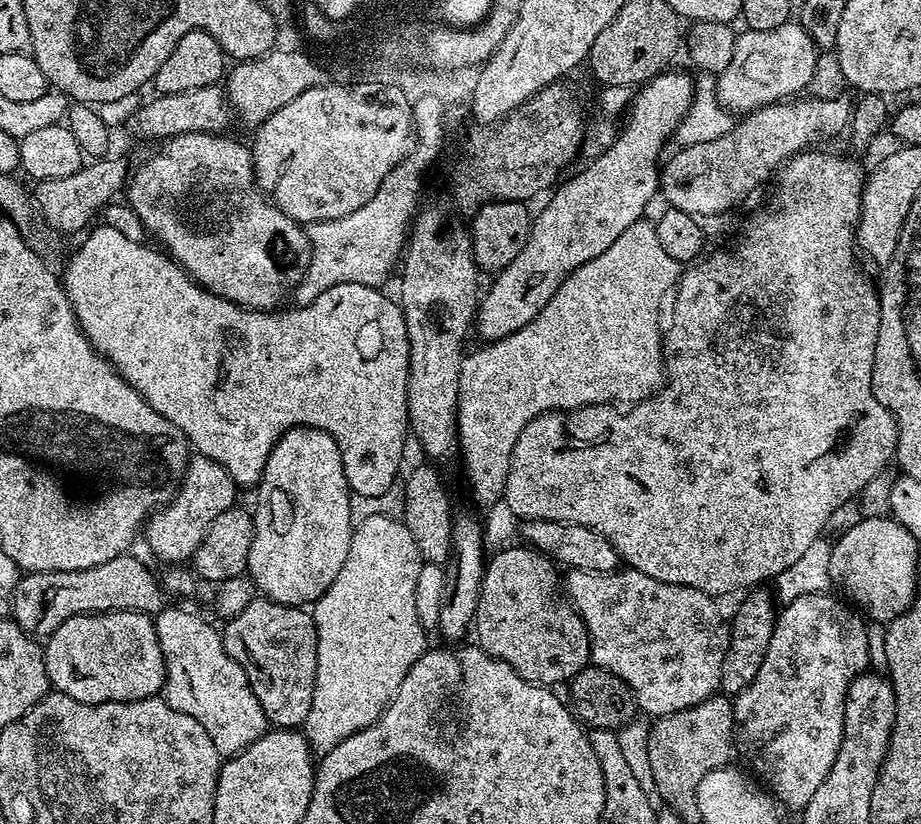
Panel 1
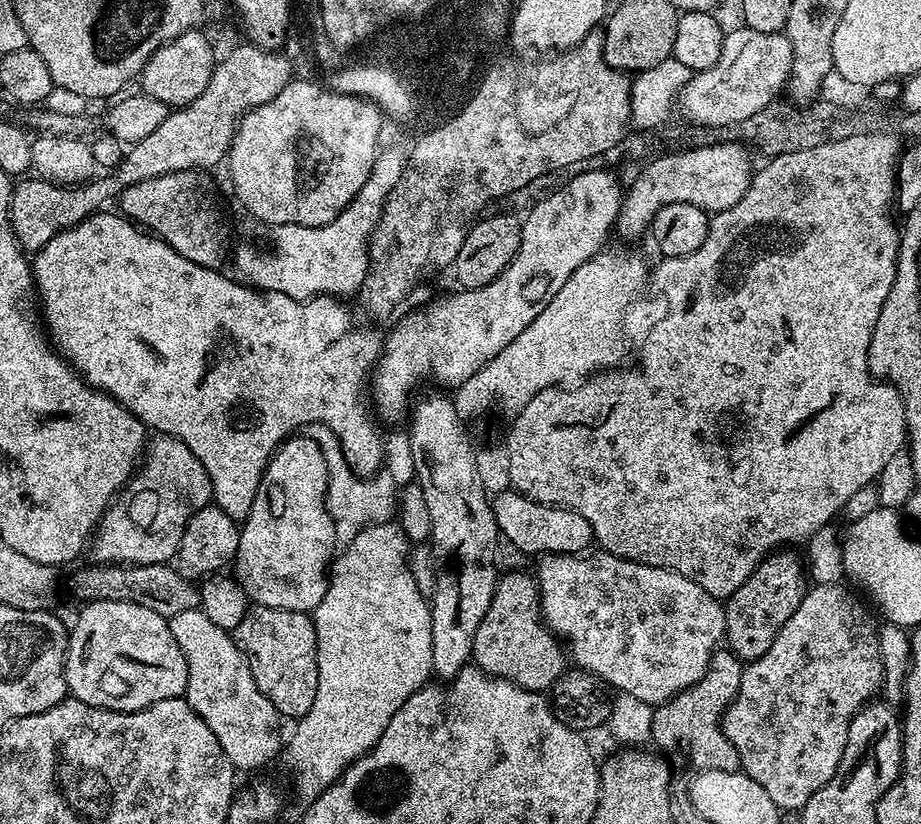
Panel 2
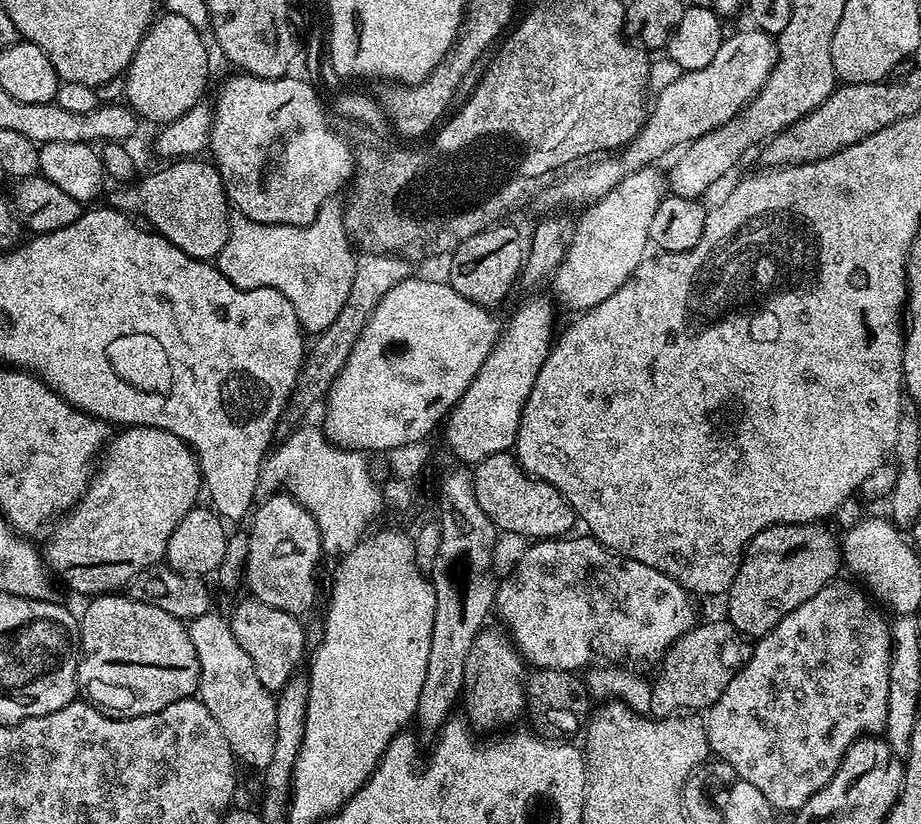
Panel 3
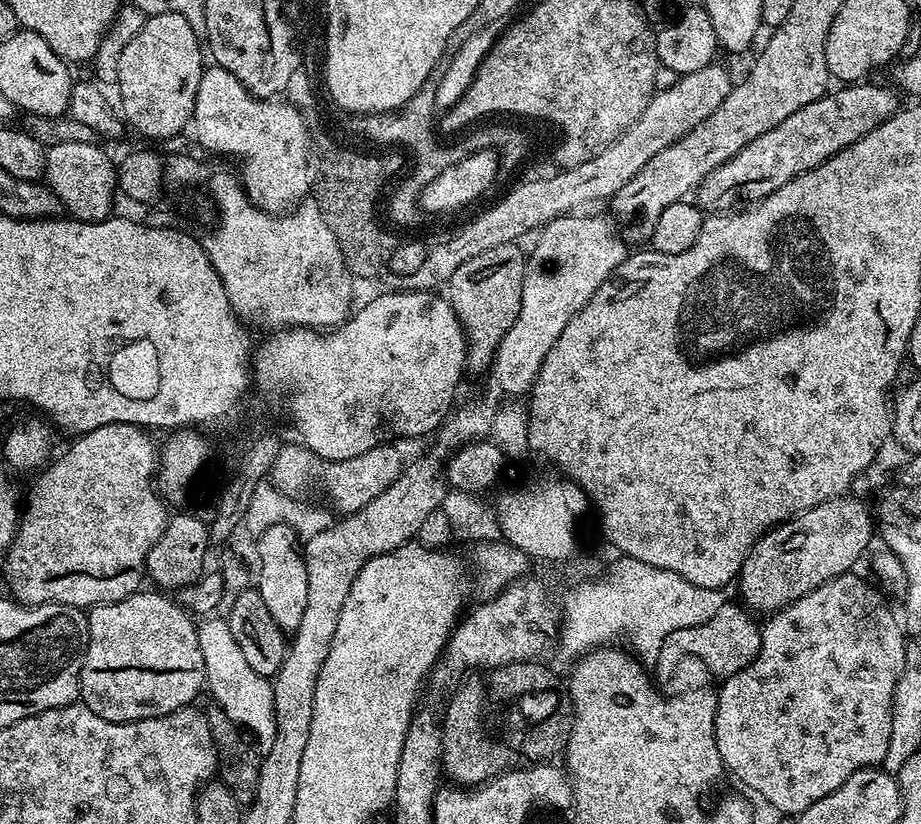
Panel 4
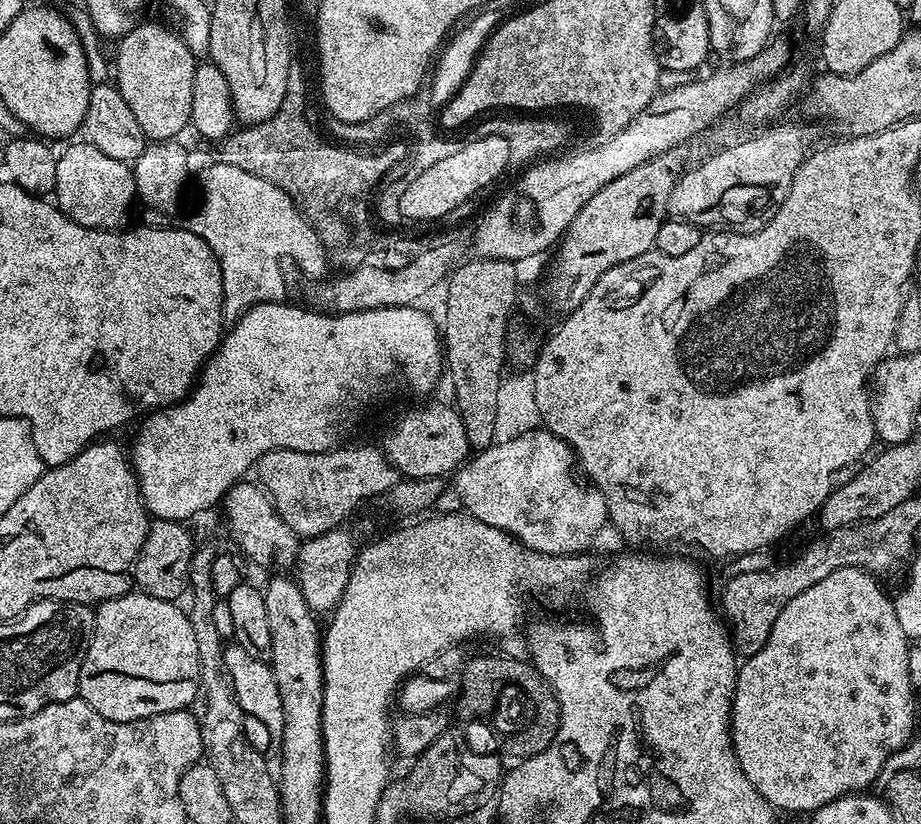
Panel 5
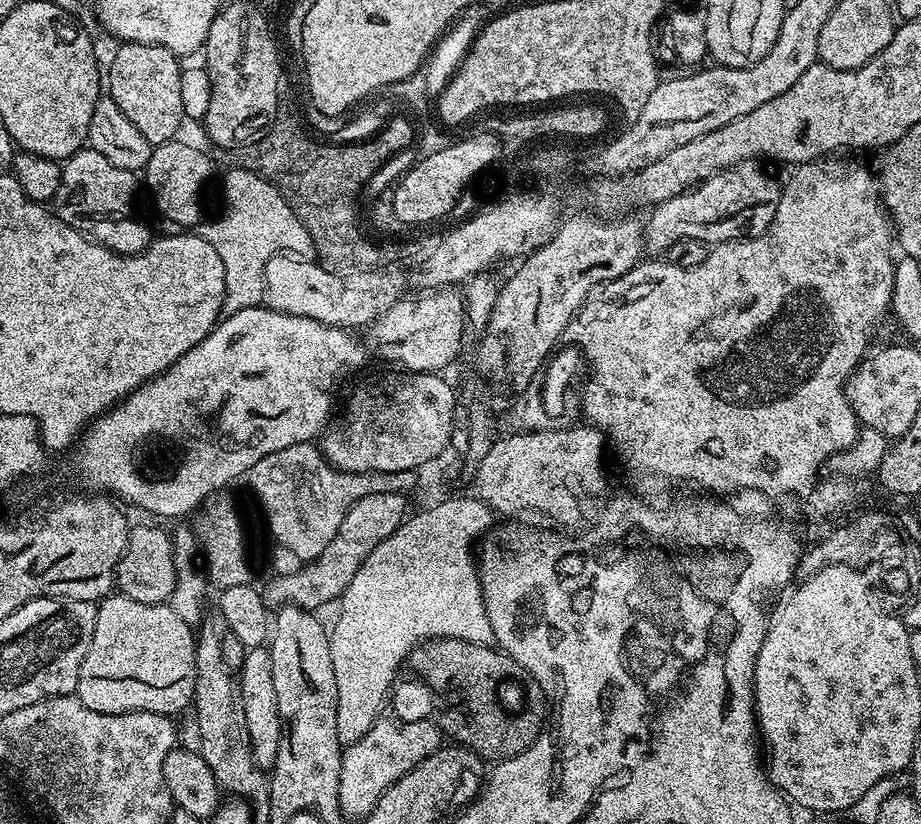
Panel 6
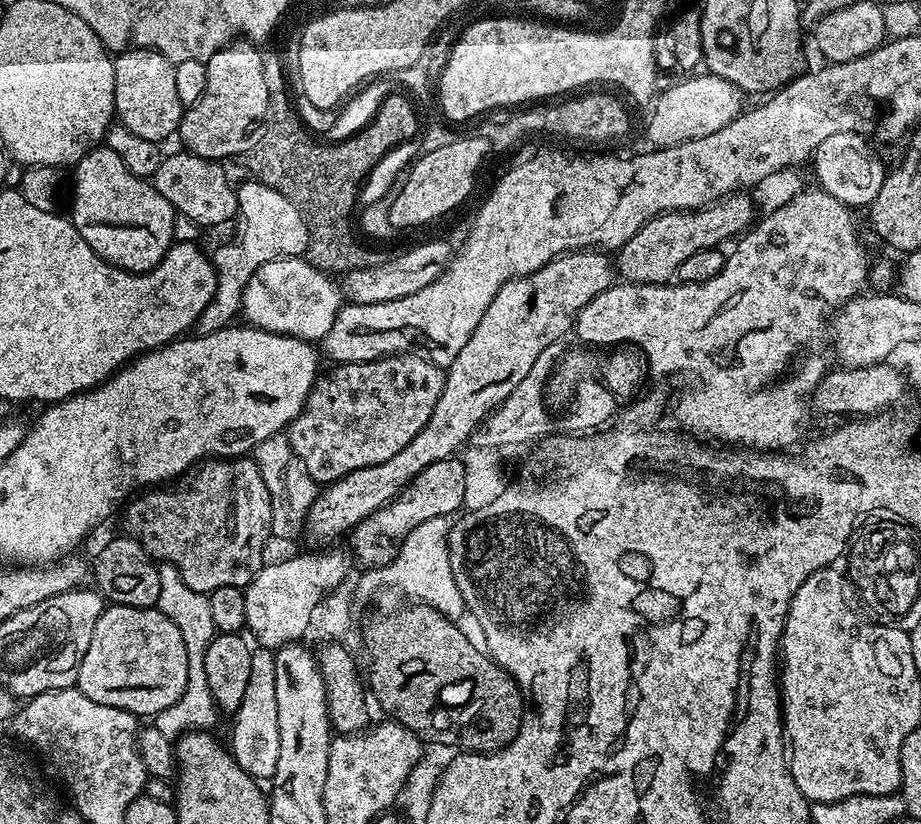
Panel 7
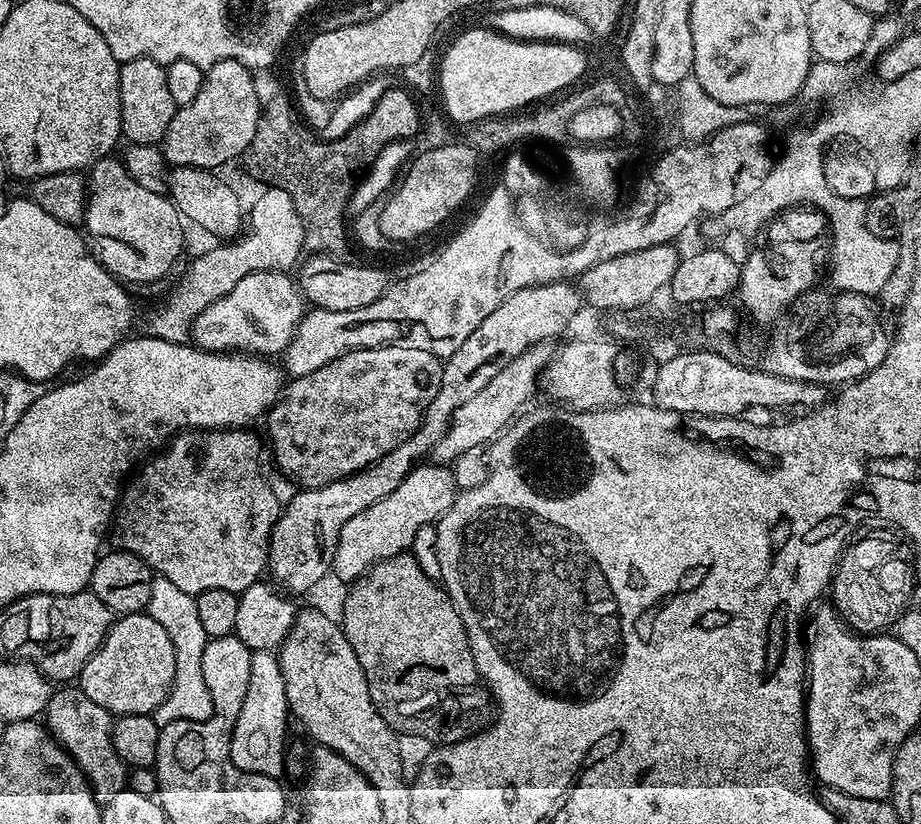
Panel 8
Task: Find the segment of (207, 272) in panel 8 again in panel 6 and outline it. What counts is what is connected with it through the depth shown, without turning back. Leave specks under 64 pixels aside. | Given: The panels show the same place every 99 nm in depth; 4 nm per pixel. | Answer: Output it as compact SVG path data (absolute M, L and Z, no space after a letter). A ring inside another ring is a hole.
M232 168L225 174L224 209L221 210L220 216L210 220L203 225L202 234L207 240L218 242L222 266L226 270L226 290L220 311L221 317L238 314L238 310L257 307L265 299L264 267L269 258L277 254L291 254L301 258L308 258L313 255L312 239L306 226L302 226L302 222L296 217L294 210L285 202L284 195L252 168L251 170Z

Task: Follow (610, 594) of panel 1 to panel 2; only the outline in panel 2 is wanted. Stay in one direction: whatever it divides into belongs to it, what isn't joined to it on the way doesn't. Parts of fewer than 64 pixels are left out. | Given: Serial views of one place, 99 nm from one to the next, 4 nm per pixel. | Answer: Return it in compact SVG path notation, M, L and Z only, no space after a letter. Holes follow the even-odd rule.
M603 550L597 551L597 553L597 556L588 556L592 554L571 556L570 554L549 552L539 557L540 565L534 569L534 575L536 586L540 589L541 617L551 632L555 632L557 637L566 641L567 655L575 667L583 668L584 671L594 674L599 680L603 680L609 689L615 690L617 693L632 695L638 701L651 706L664 704L682 690L694 686L694 682L698 682L706 674L708 663L712 661L713 652L721 647L722 641L725 639L724 604L717 597L711 596L706 590L702 590L702 586L698 586L698 582L690 582L690 578L672 572L669 568L659 568L642 562L634 562L621 556L612 556Z

